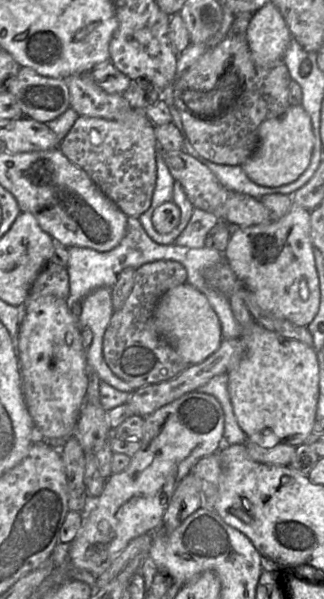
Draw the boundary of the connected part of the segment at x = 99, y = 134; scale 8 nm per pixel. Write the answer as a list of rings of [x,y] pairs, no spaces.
[[[133,110],[127,118],[121,120],[106,120],[97,117],[79,116],[68,134],[63,138],[59,144],[61,152],[76,166],[84,170],[96,186],[103,192],[103,194],[110,199],[127,217],[138,218],[142,213],[147,211],[151,205],[152,195],[156,184],[156,162],[155,162],[155,147],[156,139],[154,134],[154,125],[145,115],[144,110]]]

